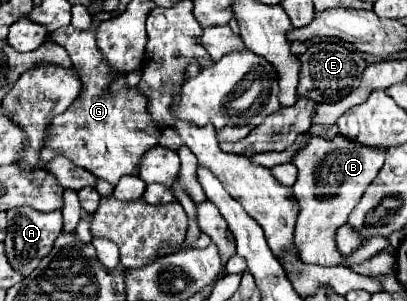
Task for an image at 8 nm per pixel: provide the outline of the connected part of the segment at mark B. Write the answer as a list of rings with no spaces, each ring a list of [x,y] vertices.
[[[337,135],[333,141],[323,137],[309,137],[307,145],[295,155],[295,167],[299,169],[297,183],[293,185],[295,197],[301,205],[297,227],[295,227],[295,245],[303,263],[315,265],[341,265],[343,255],[335,245],[335,233],[347,223],[349,213],[359,203],[365,189],[371,185],[379,173],[385,159],[385,151],[363,147],[355,141],[343,139]]]

